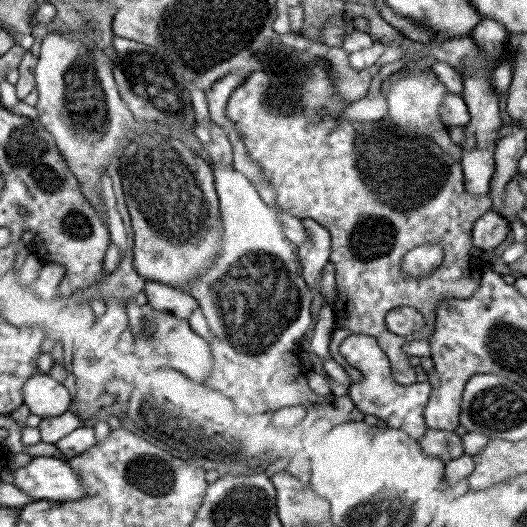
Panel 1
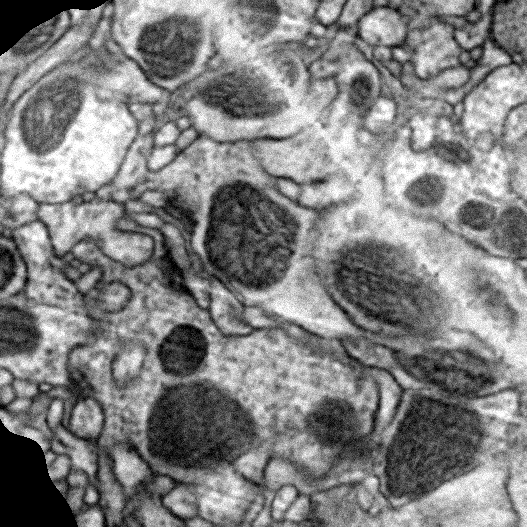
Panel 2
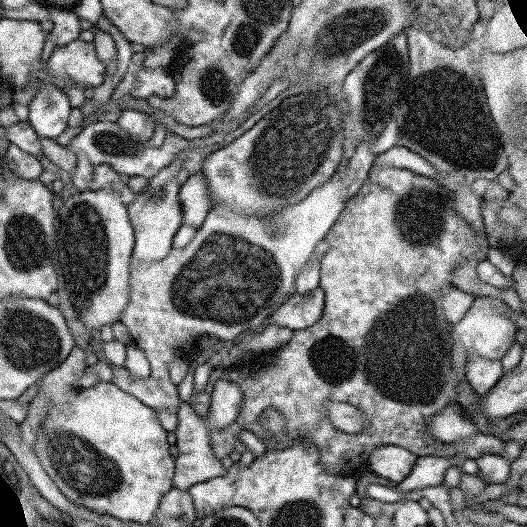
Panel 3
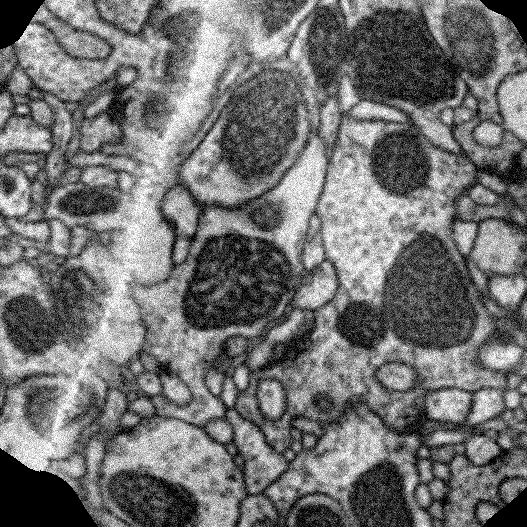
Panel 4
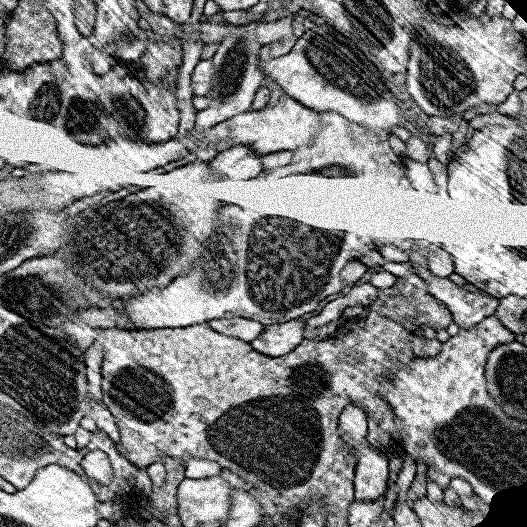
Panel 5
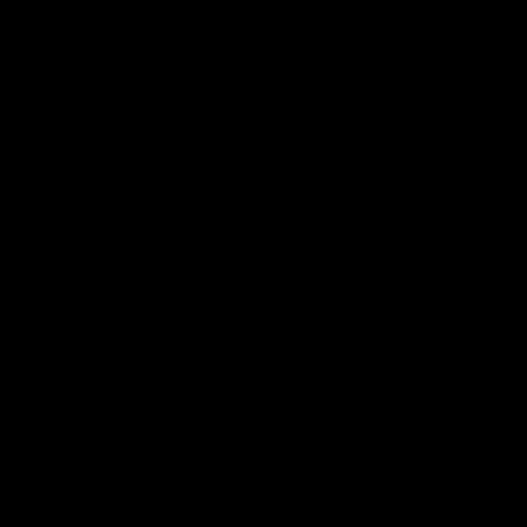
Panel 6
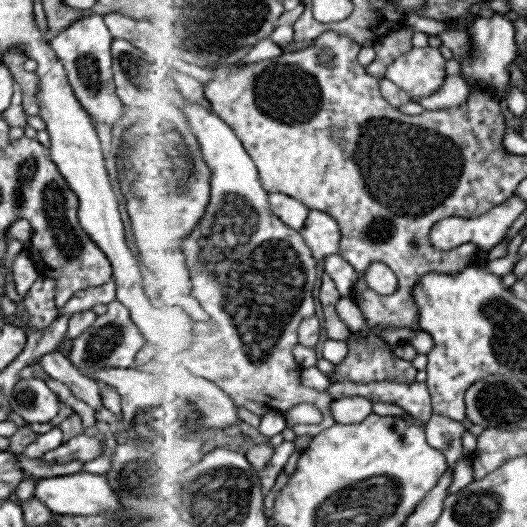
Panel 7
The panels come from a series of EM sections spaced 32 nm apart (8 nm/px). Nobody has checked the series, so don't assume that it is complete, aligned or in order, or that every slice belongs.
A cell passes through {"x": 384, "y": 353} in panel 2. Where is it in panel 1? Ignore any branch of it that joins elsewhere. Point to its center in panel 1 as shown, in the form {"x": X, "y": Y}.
{"x": 216, "y": 143}

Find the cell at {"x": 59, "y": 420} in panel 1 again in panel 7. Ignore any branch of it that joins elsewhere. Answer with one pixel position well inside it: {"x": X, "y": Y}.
{"x": 51, "y": 441}

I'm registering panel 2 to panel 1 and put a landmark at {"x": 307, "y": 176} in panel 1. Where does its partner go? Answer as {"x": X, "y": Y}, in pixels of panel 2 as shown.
{"x": 271, "y": 369}

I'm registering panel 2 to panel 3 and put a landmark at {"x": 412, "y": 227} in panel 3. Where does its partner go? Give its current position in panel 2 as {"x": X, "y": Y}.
{"x": 322, "y": 415}

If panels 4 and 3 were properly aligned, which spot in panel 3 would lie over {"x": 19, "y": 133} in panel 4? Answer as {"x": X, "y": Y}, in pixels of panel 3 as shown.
{"x": 76, "y": 57}

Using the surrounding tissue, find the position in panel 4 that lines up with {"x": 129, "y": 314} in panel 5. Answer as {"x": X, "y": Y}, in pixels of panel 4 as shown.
{"x": 321, "y": 135}

